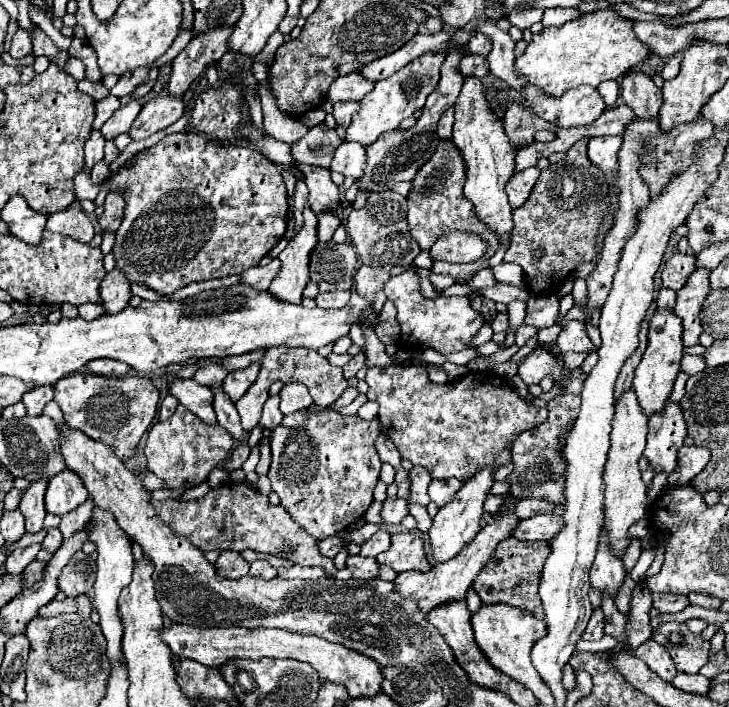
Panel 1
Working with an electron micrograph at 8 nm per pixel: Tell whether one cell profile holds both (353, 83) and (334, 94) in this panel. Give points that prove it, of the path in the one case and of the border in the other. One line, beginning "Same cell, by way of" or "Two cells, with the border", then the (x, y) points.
Same cell, by way of (342, 86)

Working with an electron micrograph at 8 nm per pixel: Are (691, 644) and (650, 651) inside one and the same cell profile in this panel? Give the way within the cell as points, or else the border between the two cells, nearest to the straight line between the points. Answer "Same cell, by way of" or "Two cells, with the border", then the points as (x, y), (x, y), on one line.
Two cells, with the border (652, 638), (657, 643), (663, 645), (665, 649), (667, 649), (678, 672)

